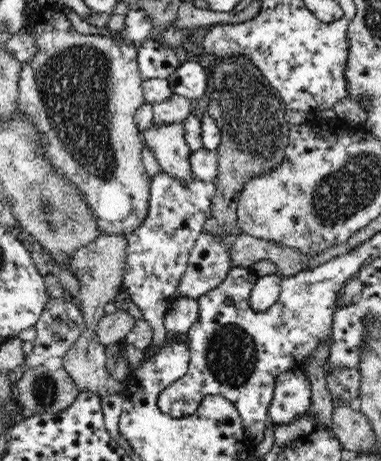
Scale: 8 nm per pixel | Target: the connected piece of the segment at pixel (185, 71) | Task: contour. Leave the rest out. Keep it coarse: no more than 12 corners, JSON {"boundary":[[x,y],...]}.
{"boundary":[[203,59],[166,76],[175,95],[195,100],[207,90]]}

